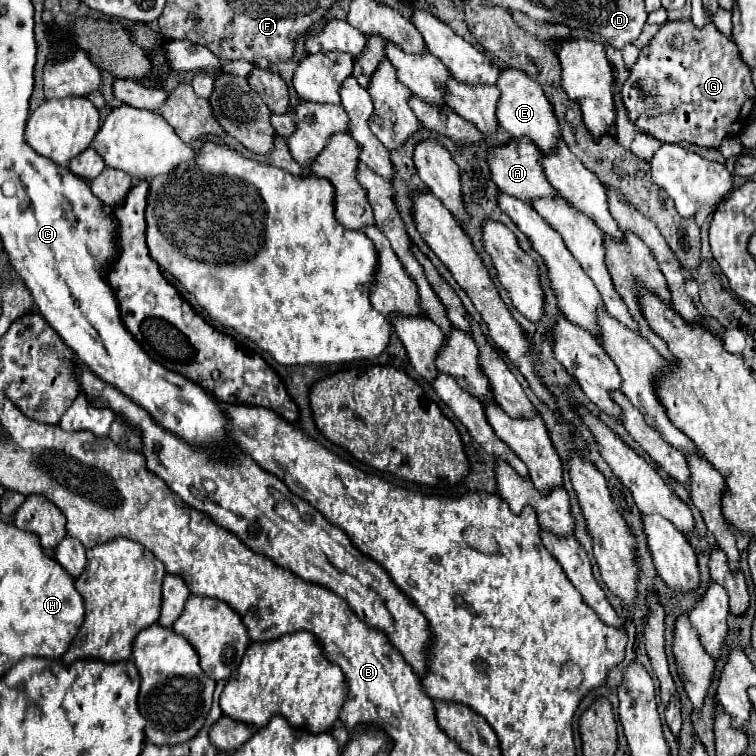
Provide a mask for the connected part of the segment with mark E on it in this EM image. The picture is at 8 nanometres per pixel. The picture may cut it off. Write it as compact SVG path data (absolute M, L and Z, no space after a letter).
M504 68L500 72L500 80L496 82L500 88L500 108L498 108L498 122L504 130L508 130L514 138L528 136L540 150L554 148L554 144L560 140L560 126L556 122L554 110L544 96L544 90L540 84L526 76L526 72L516 68Z

